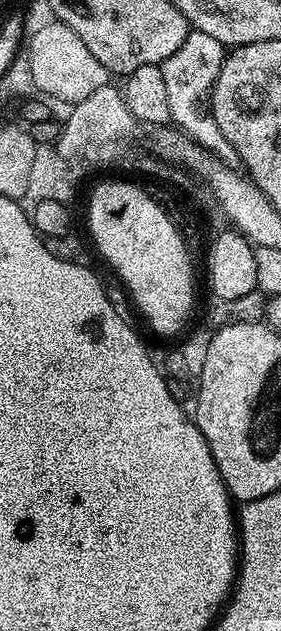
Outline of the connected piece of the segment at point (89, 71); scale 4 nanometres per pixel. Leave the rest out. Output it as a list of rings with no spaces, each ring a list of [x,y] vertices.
[[[50,19],[47,25],[31,32],[28,38],[33,42],[32,77],[39,94],[47,93],[42,95],[47,98],[55,97],[58,101],[75,103],[86,99],[111,80],[112,75],[104,67],[104,63],[100,63],[100,59],[96,59],[96,55],[88,51],[84,39],[80,39],[80,35],[76,35],[76,31],[72,31],[72,27],[68,27],[63,21]]]

